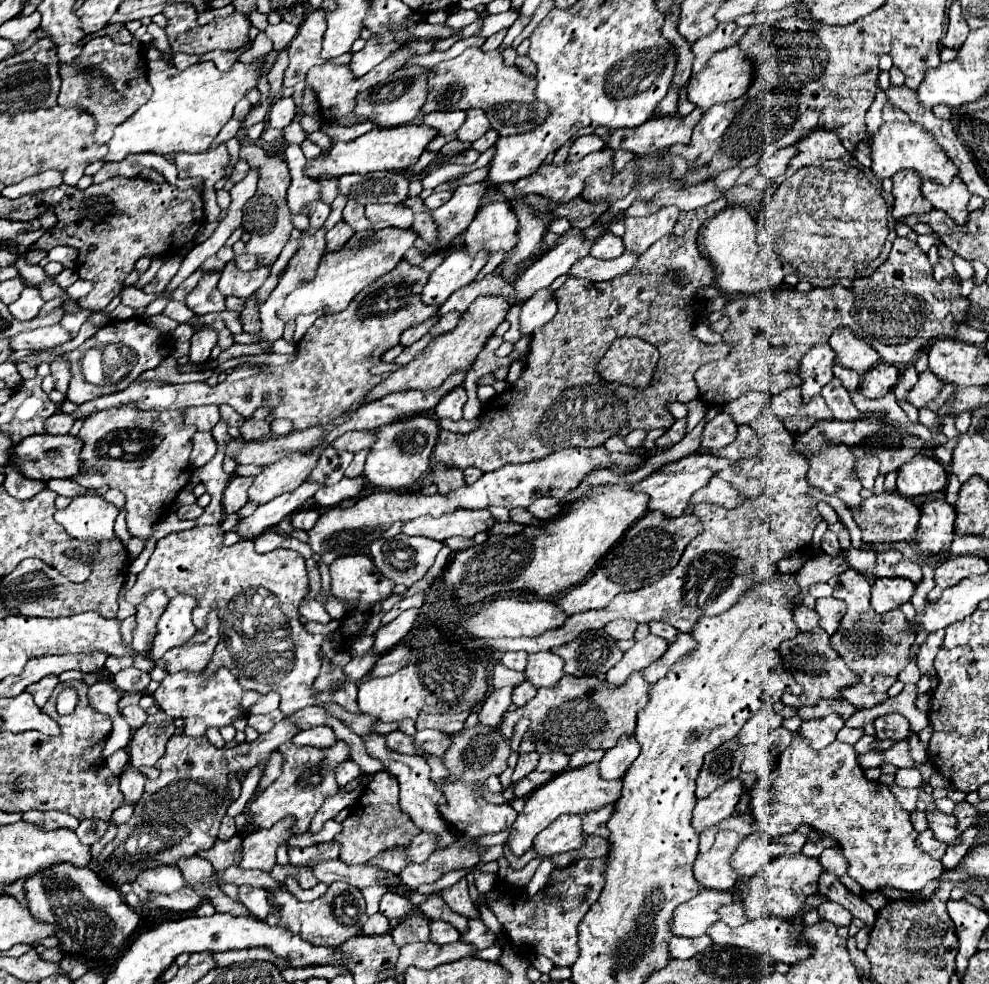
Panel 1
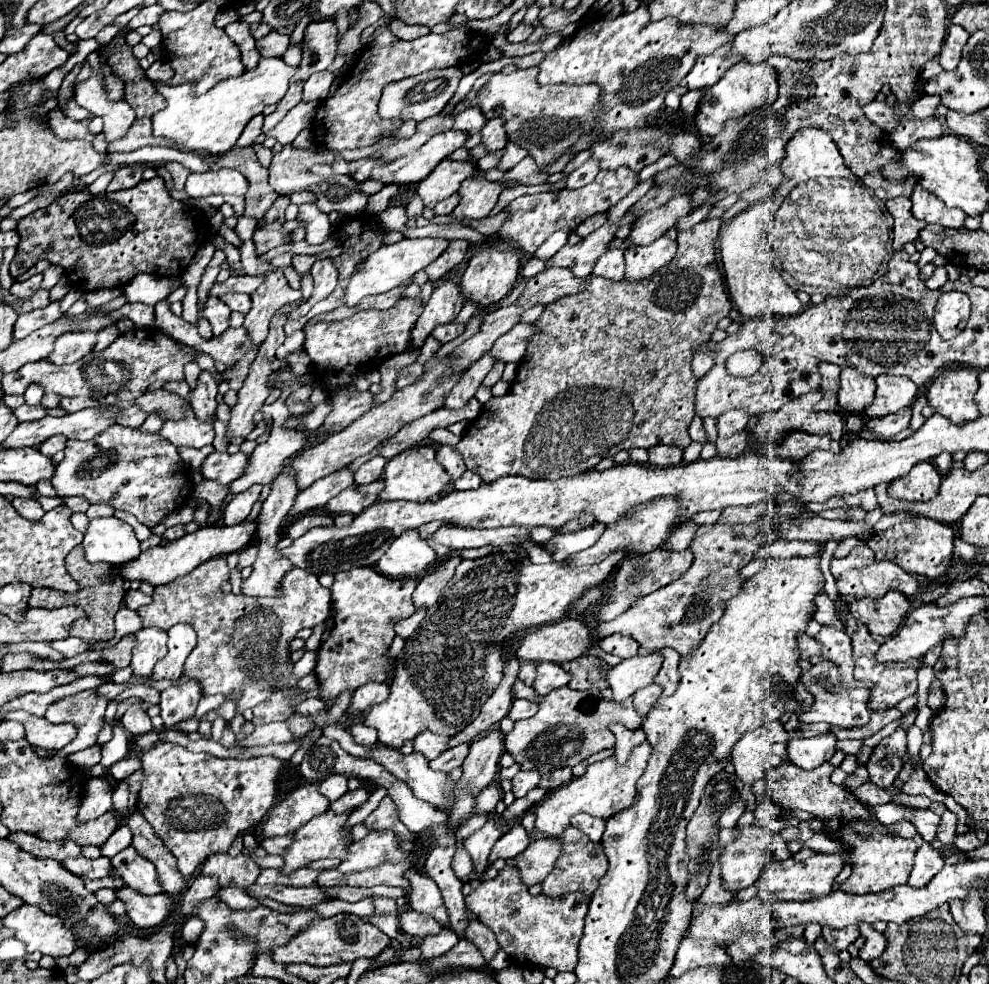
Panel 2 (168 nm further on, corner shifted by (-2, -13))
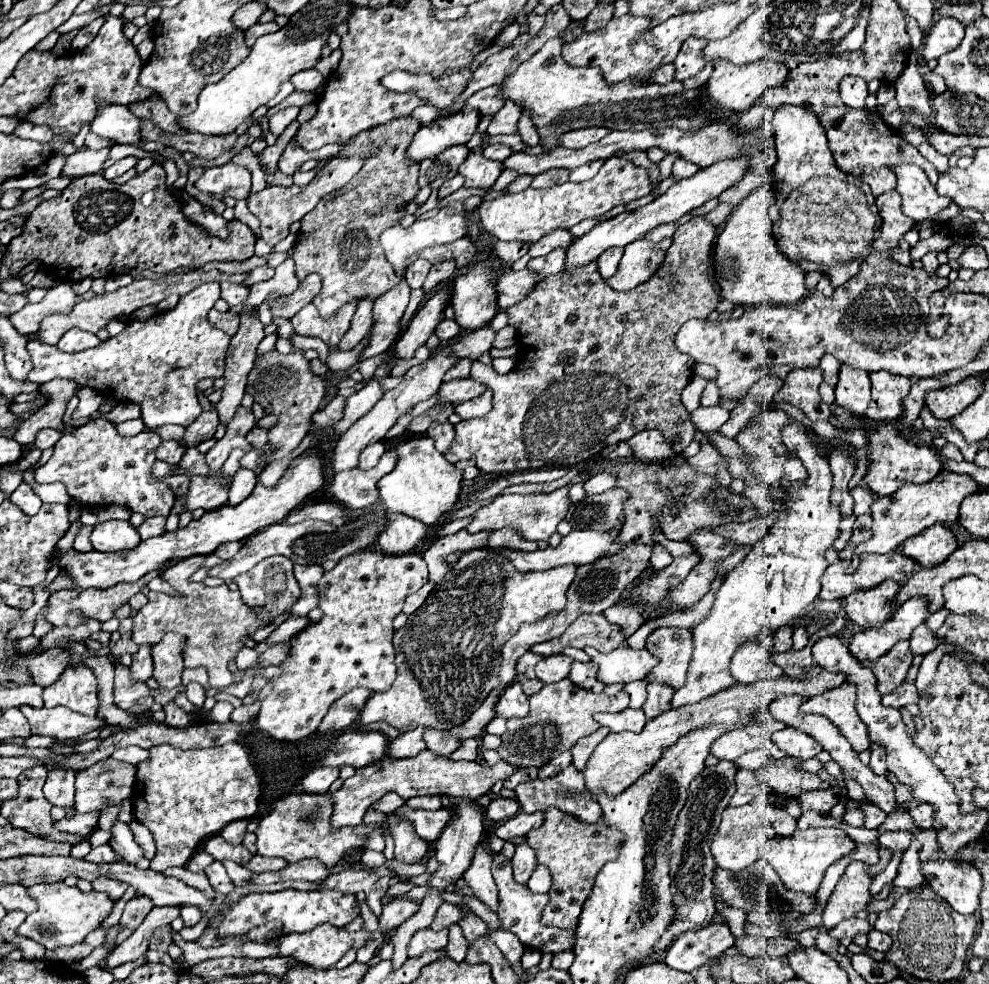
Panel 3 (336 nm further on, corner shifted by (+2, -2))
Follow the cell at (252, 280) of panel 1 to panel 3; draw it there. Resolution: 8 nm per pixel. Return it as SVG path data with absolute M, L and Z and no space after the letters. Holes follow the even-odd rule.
M220 282L220 288L222 288L222 298L228 302L230 308L242 304L248 298L248 292L250 292L246 286L232 284L232 282Z

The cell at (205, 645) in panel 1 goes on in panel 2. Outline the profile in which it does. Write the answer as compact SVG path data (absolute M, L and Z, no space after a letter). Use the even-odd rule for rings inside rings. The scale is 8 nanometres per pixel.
M190 679L188 683L184 683L180 687L170 687L170 689L162 691L160 717L164 719L164 725L168 729L172 729L178 723L188 721L194 715L200 697L202 697L202 693L200 693L196 679Z

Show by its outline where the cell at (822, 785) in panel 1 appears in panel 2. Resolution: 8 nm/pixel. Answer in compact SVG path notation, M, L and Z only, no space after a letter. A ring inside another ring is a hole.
M780 763L778 767L766 773L766 791L772 797L772 801L776 805L782 805L784 809L802 809L814 813L816 819L820 819L826 825L828 835L832 839L842 841L850 847L854 861L852 875L840 885L840 891L852 895L866 895L866 893L882 893L896 885L904 885L912 871L914 855L918 849L916 843L912 839L902 839L892 835L886 825L874 821L866 805L862 805L842 785L834 785L830 781L832 771L834 767L830 763L824 763L810 771L804 771L792 763ZM860 815L866 815L866 819L860 819Z

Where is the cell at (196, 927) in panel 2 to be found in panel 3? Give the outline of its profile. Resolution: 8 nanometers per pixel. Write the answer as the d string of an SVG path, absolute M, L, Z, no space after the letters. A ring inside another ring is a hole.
M186 906L186 908L180 910L180 918L184 920L184 926L196 926L200 922L202 914L194 906Z

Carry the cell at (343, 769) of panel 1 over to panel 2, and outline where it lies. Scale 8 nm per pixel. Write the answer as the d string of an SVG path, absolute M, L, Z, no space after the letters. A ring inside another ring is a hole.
M334 775L334 777L324 779L320 783L320 791L322 791L322 795L328 797L328 801L336 801L338 797L342 797L348 791L346 775Z

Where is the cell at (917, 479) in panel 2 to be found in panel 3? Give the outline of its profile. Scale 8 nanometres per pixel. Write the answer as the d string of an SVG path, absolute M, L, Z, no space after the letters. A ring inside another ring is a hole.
M892 424L876 426L876 428L868 426L866 434L868 434L868 442L872 444L872 452L870 452L870 466L868 466L868 474L864 476L864 482L876 494L882 494L882 496L892 494L904 484L926 484L942 470L942 458L932 446L906 444L906 438ZM874 430L884 430L884 432L874 438Z

